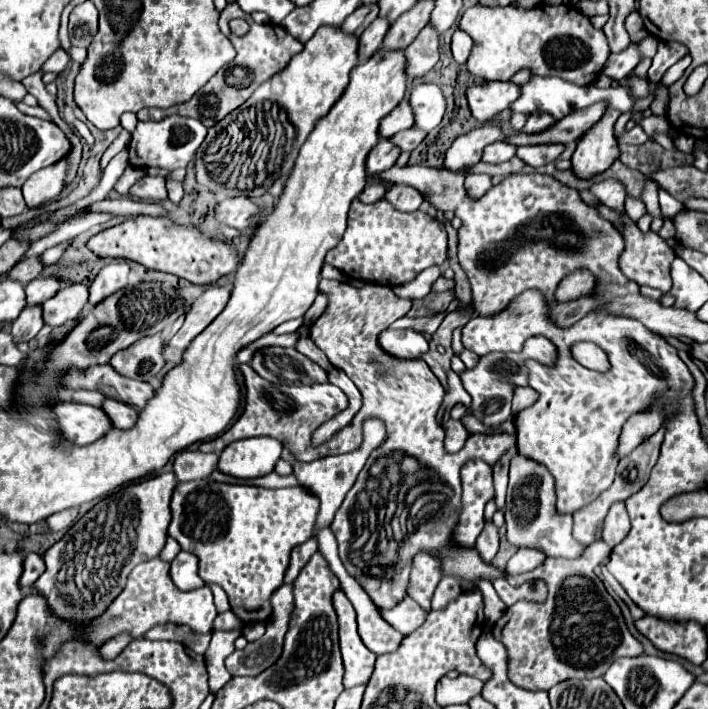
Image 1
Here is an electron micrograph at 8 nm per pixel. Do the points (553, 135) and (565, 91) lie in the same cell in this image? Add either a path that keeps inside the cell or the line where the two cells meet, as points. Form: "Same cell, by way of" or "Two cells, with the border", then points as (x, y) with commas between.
Two cells, with the border (556, 121), (565, 119), (565, 116), (572, 115), (573, 112), (581, 111), (583, 108), (588, 108), (597, 102), (608, 101), (609, 106)

